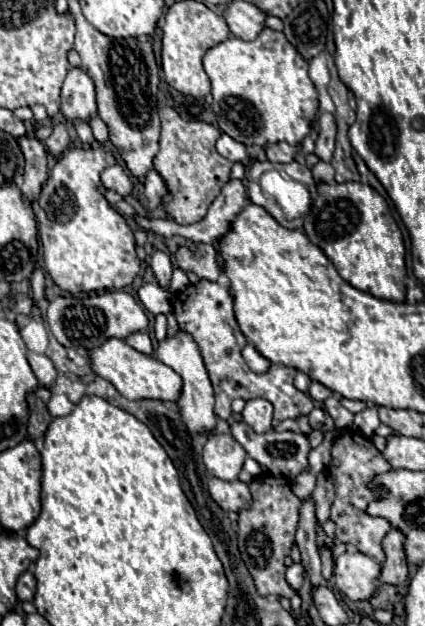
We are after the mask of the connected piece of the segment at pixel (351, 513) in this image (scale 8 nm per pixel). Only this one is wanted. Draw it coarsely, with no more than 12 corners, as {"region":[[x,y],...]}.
{"region":[[369,437],[335,439],[327,471],[335,485],[335,537],[383,563],[391,523],[367,505],[391,465]]}

